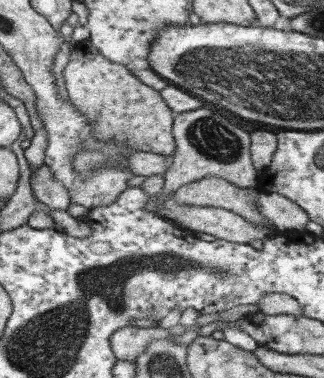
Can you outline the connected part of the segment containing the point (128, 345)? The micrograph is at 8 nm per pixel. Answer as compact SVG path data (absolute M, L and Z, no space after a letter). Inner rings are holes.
M177 323L169 328L162 327L134 327L132 325L125 326L124 328L119 328L115 330L109 338L111 351L117 360L134 360L139 354L143 353L143 350L147 347L149 342L156 340L157 338L168 338L171 335L186 334L186 327Z

